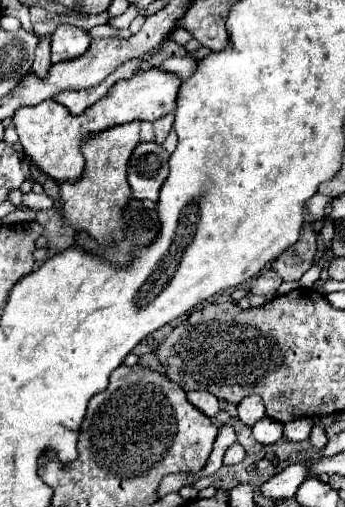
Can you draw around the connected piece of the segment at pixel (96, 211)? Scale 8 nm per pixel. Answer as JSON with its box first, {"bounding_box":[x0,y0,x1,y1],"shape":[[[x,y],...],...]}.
{"bounding_box":[59,121,139,245],"shape":[[[139,121],[117,125],[109,131],[101,131],[101,135],[89,137],[89,141],[83,143],[85,175],[77,183],[59,185],[65,223],[77,231],[87,233],[101,245],[111,245],[125,239],[123,211],[131,199],[131,187],[127,183],[127,163],[139,141]]]}

